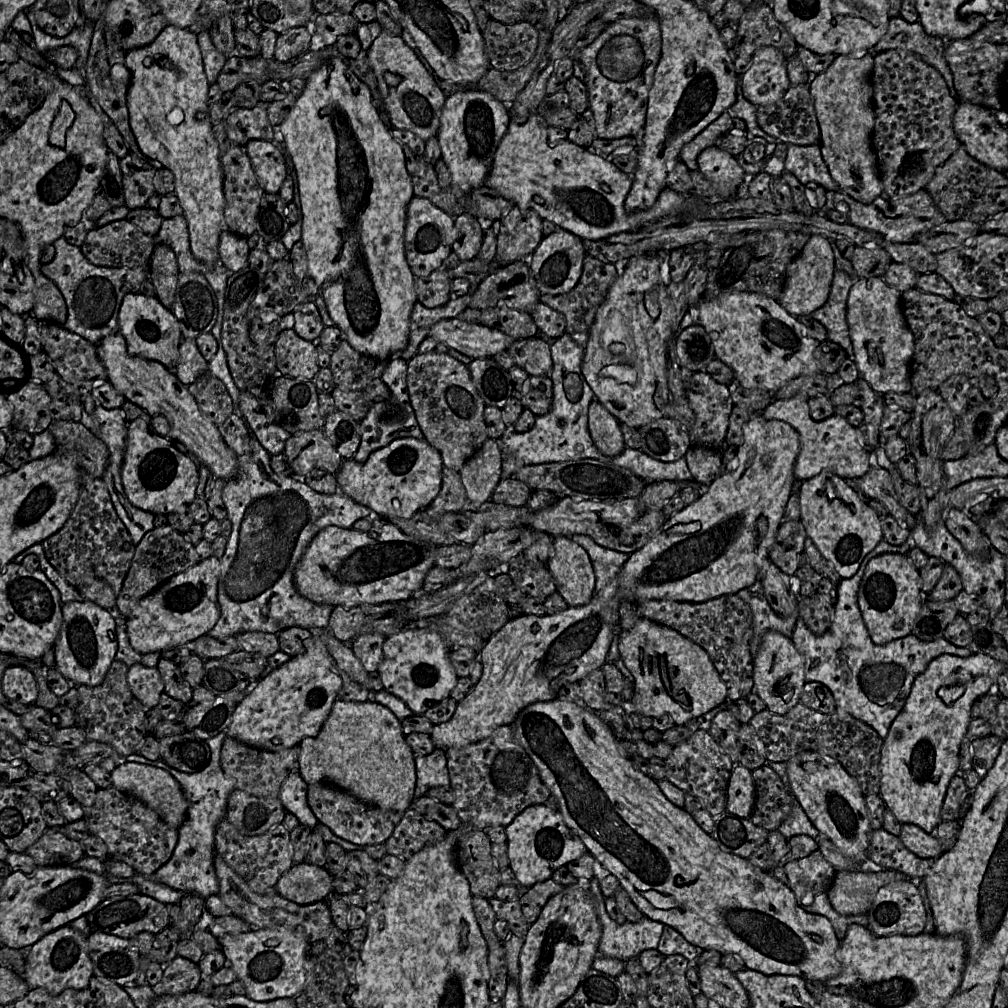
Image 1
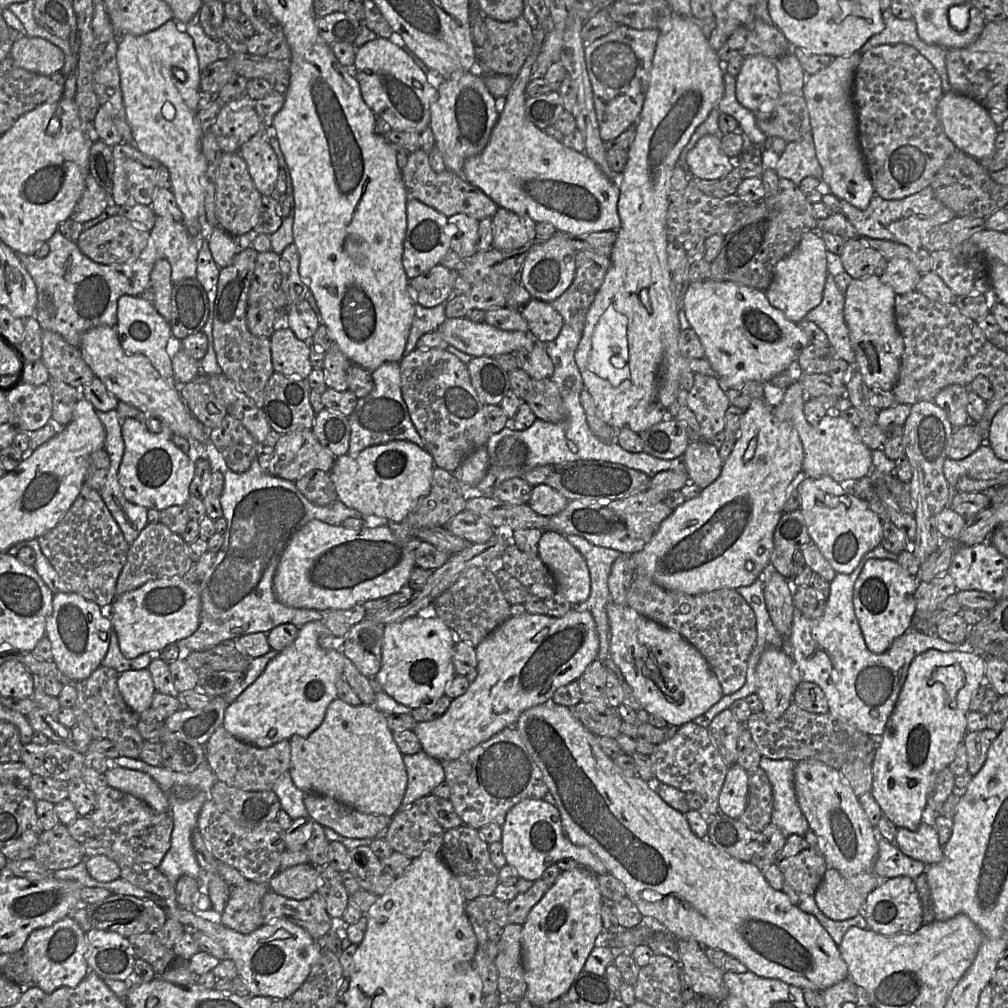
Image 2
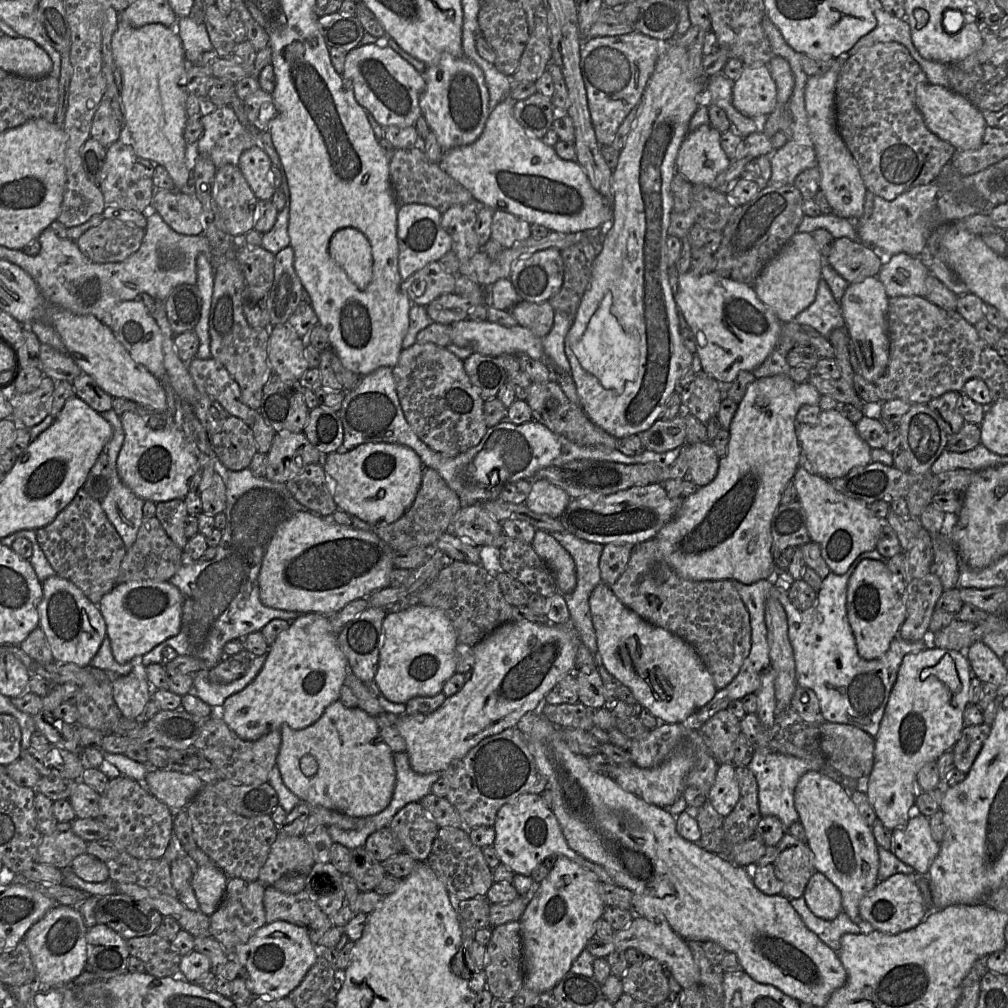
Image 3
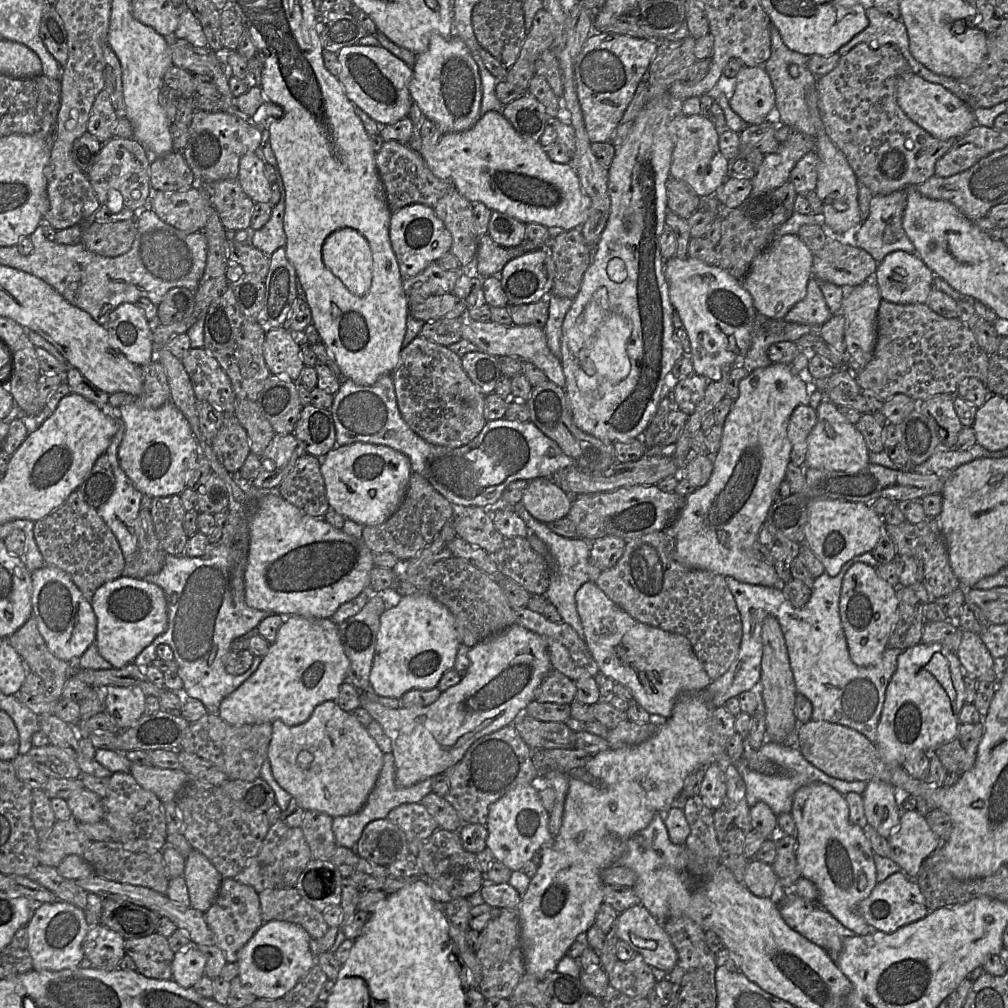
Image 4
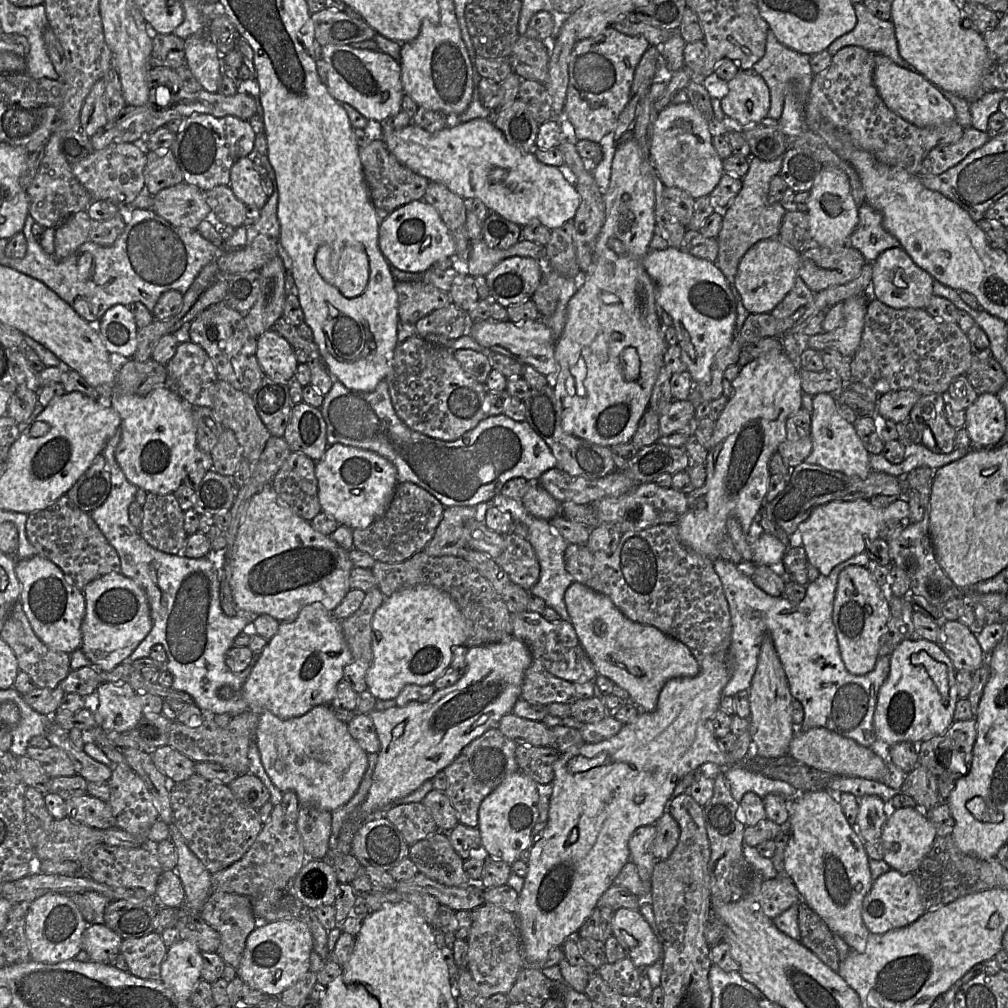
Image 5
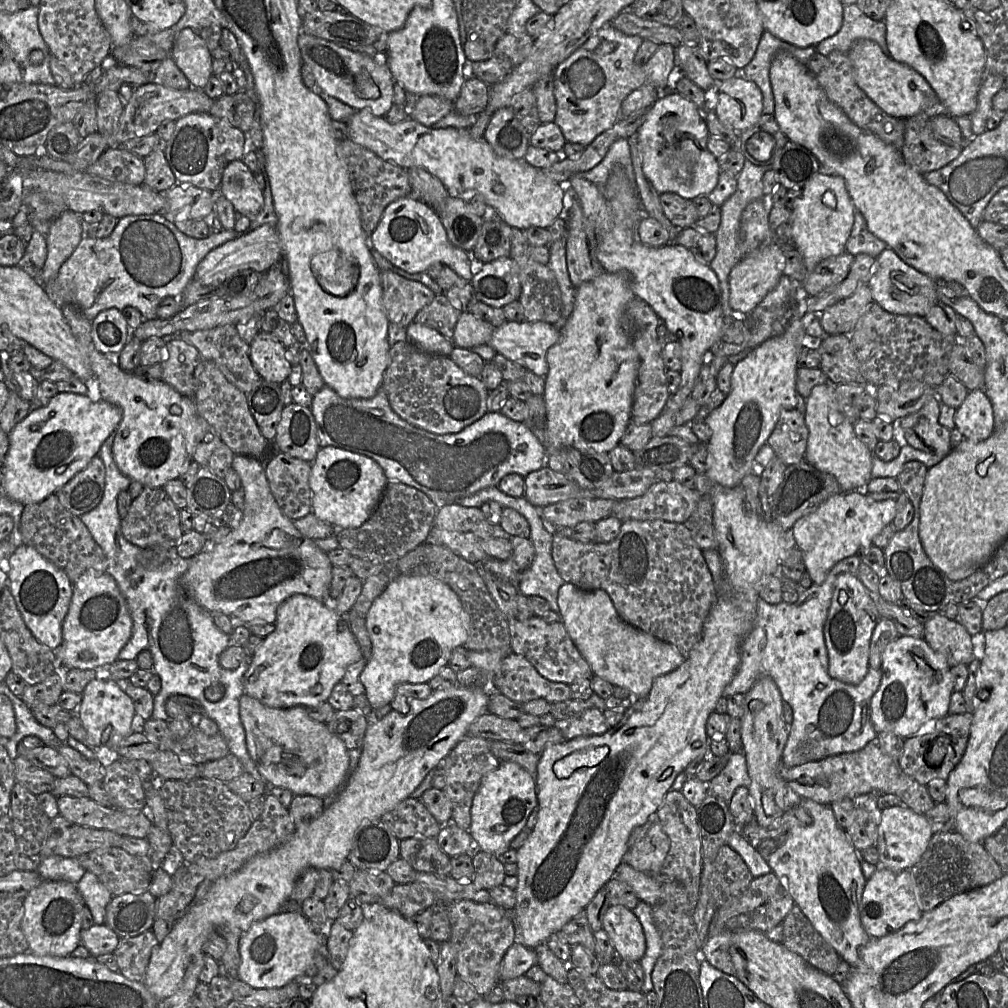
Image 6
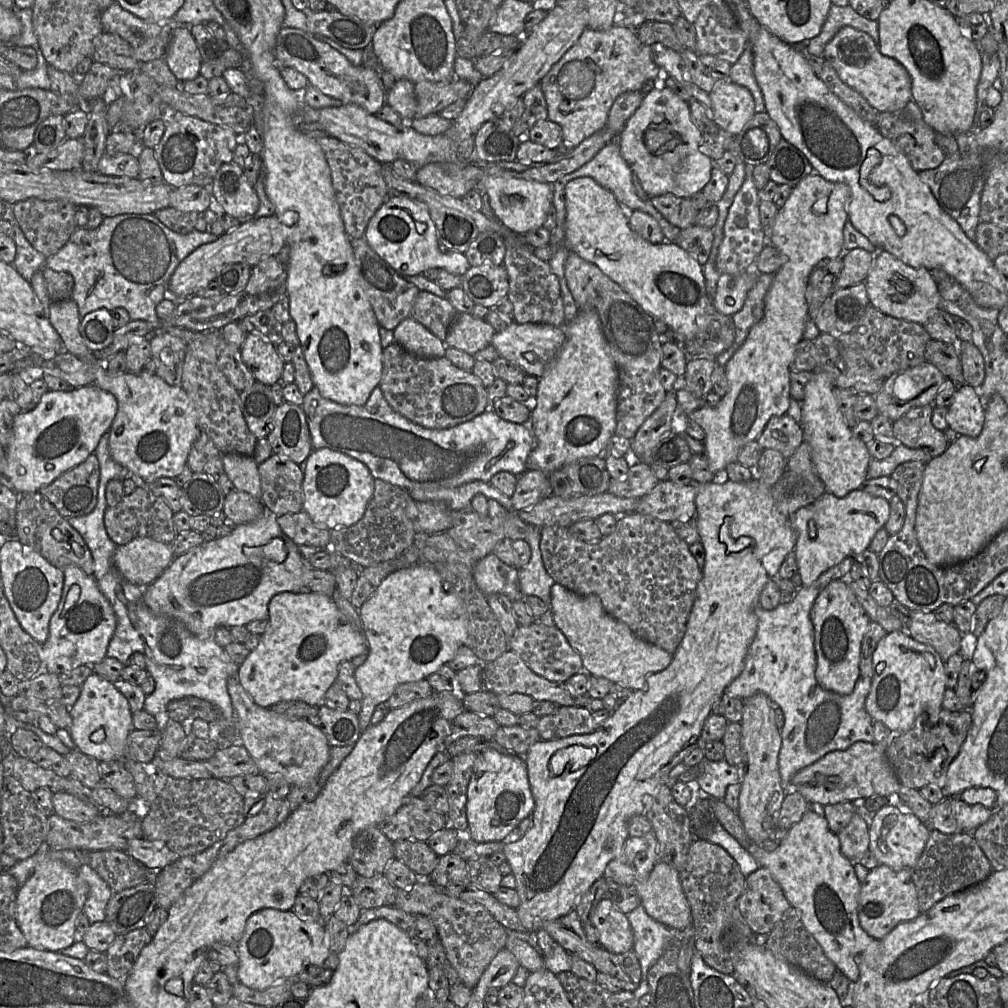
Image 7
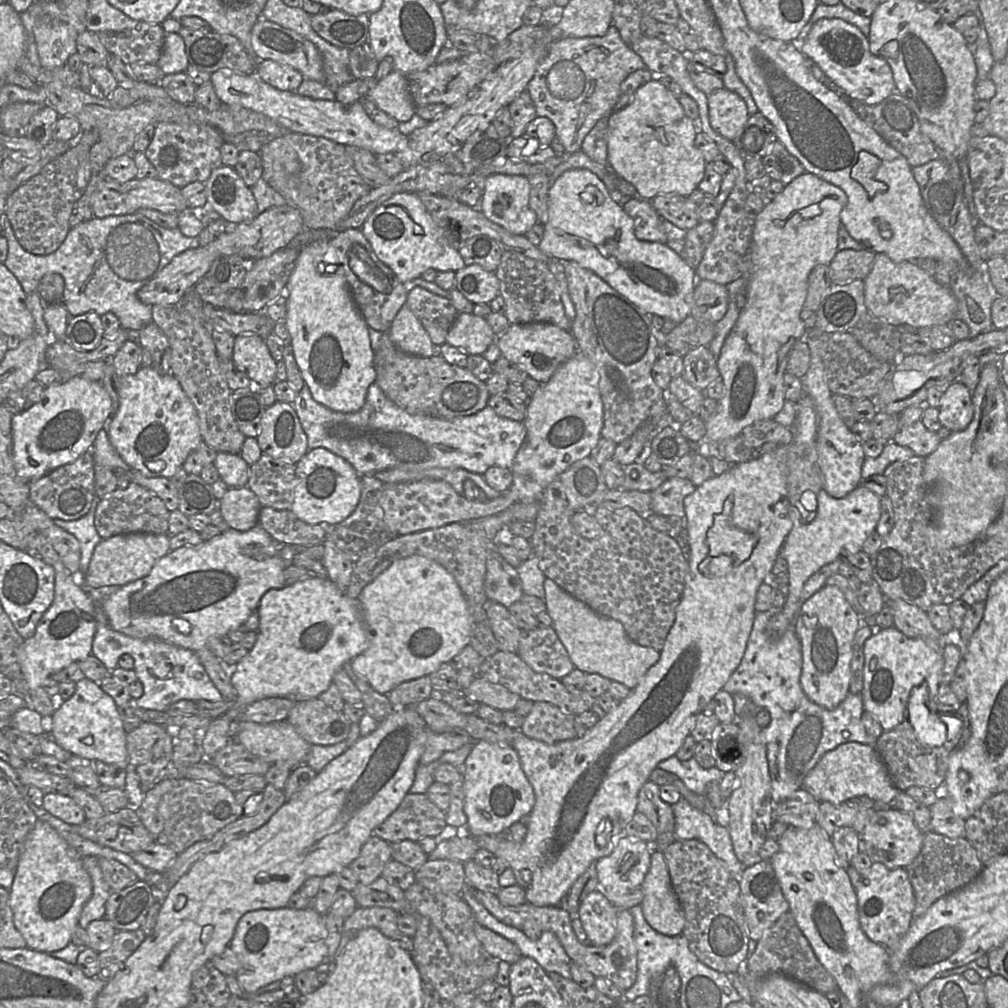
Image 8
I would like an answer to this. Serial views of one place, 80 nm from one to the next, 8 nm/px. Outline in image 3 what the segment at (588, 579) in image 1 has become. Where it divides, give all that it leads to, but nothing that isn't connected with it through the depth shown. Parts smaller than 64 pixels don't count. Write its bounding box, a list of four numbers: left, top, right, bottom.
[531,530,577,595]

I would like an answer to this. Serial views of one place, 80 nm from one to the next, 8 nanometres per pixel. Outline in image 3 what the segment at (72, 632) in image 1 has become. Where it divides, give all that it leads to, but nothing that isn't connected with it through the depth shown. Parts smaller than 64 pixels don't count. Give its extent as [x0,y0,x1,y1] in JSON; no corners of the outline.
[39,574,107,666]

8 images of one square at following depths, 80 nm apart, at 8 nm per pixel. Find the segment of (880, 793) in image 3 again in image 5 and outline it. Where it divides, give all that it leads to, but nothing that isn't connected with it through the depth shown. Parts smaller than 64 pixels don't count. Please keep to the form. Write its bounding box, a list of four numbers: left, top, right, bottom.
[855,638,960,841]

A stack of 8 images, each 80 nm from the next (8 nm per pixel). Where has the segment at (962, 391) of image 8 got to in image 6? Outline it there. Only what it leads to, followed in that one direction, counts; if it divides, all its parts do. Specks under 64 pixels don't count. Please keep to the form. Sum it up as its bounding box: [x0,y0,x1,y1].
[954,389,994,441]

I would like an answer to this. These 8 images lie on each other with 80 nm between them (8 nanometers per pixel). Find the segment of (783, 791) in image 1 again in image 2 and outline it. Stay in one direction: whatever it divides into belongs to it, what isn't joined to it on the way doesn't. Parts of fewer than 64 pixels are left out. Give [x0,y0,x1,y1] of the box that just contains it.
[738,767,772,832]

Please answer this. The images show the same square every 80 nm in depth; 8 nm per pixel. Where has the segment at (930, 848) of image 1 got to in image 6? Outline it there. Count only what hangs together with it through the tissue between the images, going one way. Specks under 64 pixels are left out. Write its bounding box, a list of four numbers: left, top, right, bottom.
[875,806,934,871]

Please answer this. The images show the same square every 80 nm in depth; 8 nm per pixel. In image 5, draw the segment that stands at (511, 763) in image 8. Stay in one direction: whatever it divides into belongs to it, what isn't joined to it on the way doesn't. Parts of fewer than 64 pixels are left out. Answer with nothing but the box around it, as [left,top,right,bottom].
[477,770,539,865]

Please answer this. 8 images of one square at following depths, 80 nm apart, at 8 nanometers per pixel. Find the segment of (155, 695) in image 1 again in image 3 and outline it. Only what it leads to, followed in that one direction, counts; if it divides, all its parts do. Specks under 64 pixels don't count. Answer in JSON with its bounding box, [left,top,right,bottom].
[112,663,154,720]

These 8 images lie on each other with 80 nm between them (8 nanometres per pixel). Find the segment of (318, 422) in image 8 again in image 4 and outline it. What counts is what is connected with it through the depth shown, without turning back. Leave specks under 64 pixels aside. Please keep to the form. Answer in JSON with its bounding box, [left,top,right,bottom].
[330,374,575,508]

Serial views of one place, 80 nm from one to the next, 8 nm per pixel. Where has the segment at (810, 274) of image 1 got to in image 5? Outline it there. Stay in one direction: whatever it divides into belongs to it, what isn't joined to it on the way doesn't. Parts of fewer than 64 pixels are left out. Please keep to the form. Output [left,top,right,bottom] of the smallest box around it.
[734,238,800,313]

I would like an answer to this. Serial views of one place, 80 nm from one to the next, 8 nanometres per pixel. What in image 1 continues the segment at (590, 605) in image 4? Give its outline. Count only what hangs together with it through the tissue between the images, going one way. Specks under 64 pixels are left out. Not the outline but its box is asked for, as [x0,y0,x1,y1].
[612,617,727,725]

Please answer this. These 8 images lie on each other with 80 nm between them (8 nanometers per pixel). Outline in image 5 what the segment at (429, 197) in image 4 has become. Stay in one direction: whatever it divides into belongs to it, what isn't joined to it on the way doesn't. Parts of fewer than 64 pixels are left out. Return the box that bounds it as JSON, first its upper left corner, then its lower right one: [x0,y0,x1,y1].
[359,138,430,223]

